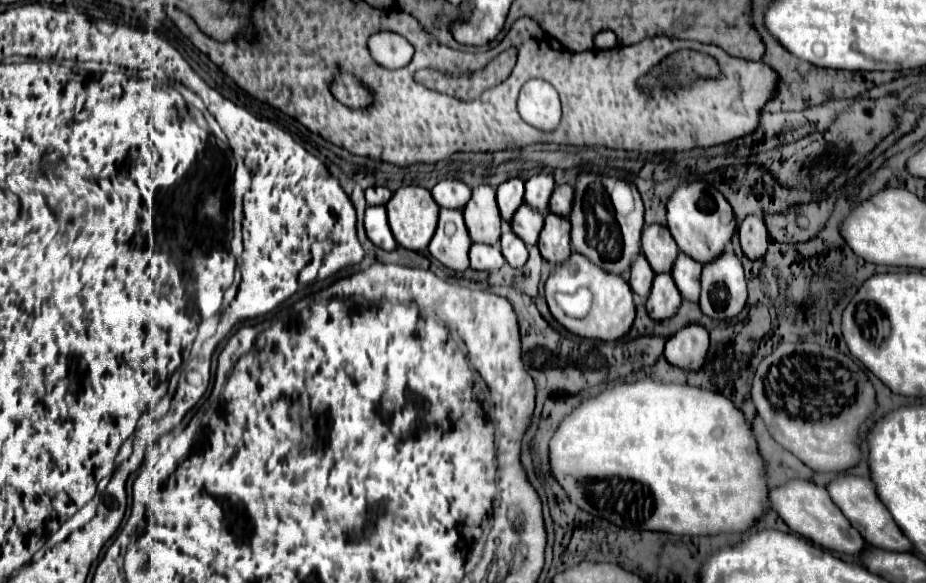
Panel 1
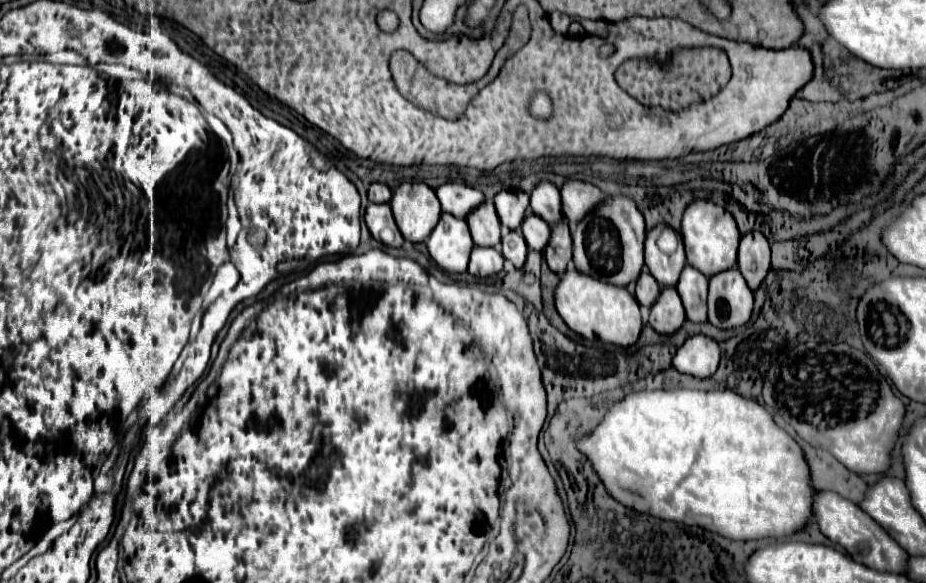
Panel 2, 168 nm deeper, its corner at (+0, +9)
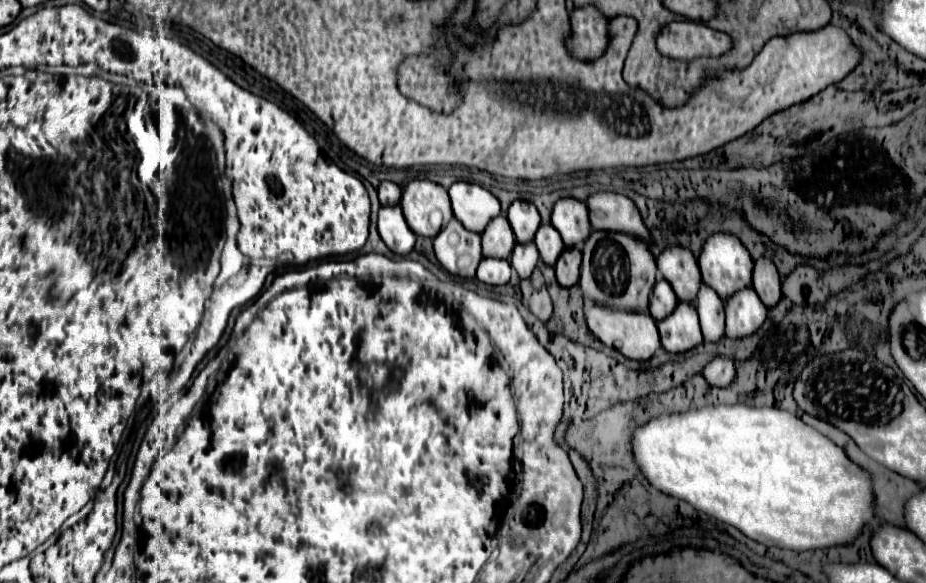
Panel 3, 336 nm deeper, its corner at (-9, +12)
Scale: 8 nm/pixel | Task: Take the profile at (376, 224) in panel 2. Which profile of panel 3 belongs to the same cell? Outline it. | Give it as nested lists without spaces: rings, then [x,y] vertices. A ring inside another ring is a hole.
[[[381,206],[379,234],[387,248],[399,256],[409,254],[415,246],[415,234],[407,228],[401,206]]]

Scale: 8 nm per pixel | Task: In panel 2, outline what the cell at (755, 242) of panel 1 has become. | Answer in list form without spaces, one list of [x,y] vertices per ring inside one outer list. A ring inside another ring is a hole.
[[[758,229],[742,235],[738,249],[738,269],[752,291],[760,287],[770,269],[770,243]]]

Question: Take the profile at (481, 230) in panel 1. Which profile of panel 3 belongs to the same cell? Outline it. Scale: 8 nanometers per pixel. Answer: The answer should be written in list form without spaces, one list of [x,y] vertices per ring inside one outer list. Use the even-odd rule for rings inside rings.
[[[503,214],[487,224],[487,228],[481,232],[481,240],[483,240],[483,256],[497,258],[509,258],[517,244],[509,220]]]

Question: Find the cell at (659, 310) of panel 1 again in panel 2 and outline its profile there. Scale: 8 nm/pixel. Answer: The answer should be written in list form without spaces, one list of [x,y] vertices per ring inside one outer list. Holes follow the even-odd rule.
[[[662,287],[656,303],[650,309],[650,325],[658,331],[658,333],[674,333],[680,329],[680,325],[684,323],[686,315],[684,315],[684,307],[680,301],[680,295],[674,287]]]

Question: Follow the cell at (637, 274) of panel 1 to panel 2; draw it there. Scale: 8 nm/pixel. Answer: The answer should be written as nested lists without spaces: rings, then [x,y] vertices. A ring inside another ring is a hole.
[[[644,269],[644,271],[640,273],[640,279],[636,281],[636,289],[634,289],[634,295],[636,295],[638,303],[644,305],[644,307],[652,307],[652,303],[654,303],[656,297],[658,297],[658,293],[660,293],[660,285],[658,285],[656,279]]]

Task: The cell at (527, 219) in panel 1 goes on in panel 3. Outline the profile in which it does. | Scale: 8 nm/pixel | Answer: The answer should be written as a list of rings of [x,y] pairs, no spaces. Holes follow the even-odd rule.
[[[541,224],[541,228],[535,234],[535,246],[541,254],[541,260],[547,266],[555,266],[557,256],[561,256],[561,252],[565,250],[565,244],[561,240],[561,234],[551,226],[551,224]]]

